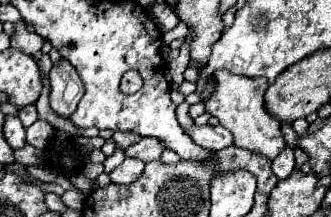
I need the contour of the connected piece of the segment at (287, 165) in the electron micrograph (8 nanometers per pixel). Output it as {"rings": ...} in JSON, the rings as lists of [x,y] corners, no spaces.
{"rings":[[[285,146],[281,150],[281,154],[273,160],[273,174],[283,180],[287,178],[291,172],[295,170],[295,158],[293,158],[293,150],[289,146]]]}

